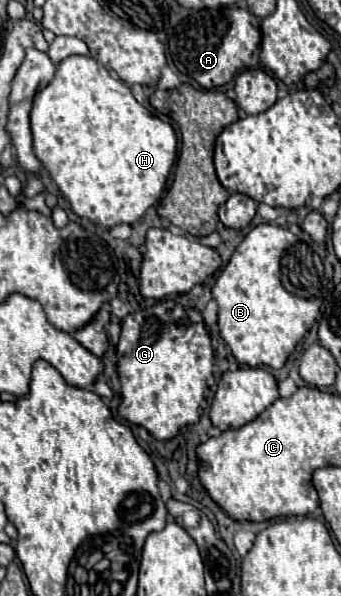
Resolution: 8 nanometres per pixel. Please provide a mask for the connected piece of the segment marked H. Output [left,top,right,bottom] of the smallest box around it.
[31,55,177,229]

